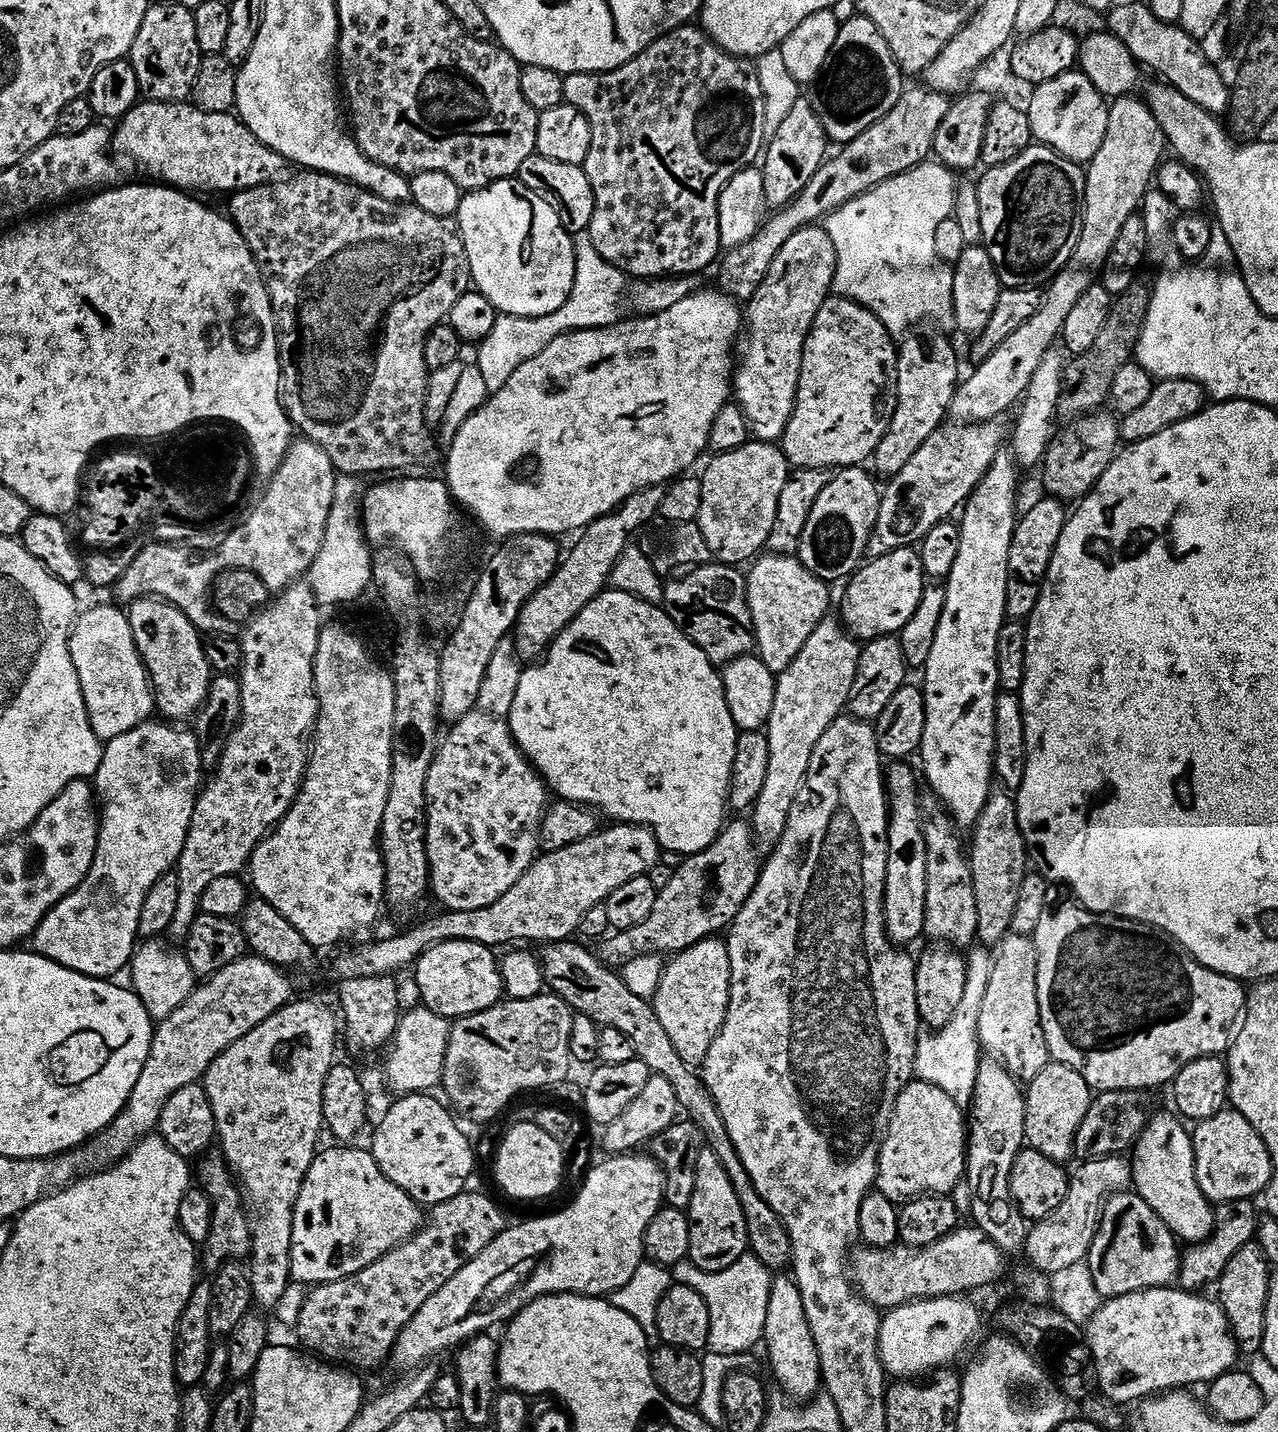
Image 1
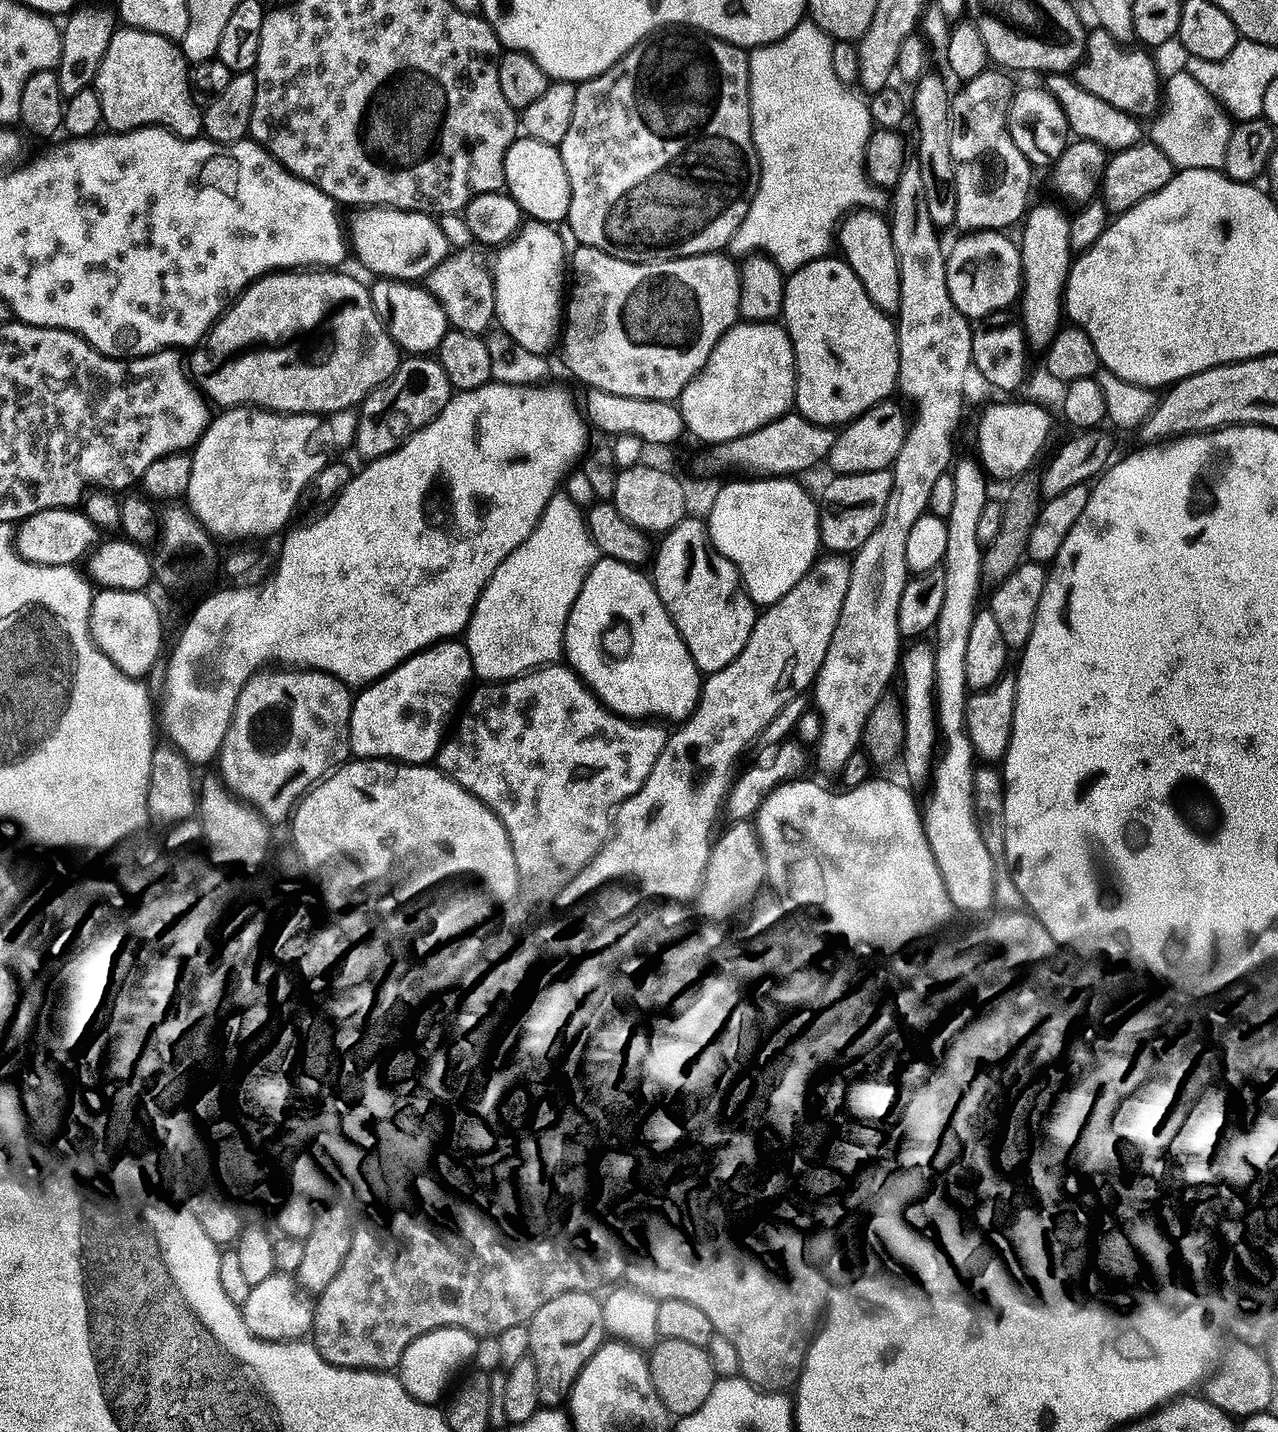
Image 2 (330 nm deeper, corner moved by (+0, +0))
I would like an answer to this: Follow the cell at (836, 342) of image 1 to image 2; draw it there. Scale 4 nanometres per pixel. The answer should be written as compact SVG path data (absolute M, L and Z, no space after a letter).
M832 259L815 260L795 269L787 277L782 324L788 329L788 337L792 339L792 349L796 355L795 411L818 426L839 429L851 424L871 408L878 407L883 400L893 399L900 383L899 371L884 372L888 368L886 361L864 360L864 355L868 348L884 352L891 344L893 347L898 324L889 313L883 312L875 304L870 294L866 294L866 286L862 286L858 274L854 274L847 260Z

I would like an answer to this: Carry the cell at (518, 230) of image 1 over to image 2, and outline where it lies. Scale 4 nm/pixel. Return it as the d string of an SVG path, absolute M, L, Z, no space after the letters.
M525 223L515 240L499 249L500 256L494 260L496 277L496 318L503 333L517 348L528 351L537 358L544 358L547 352L557 351L562 340L562 325L566 320L566 252L564 240L551 224Z

